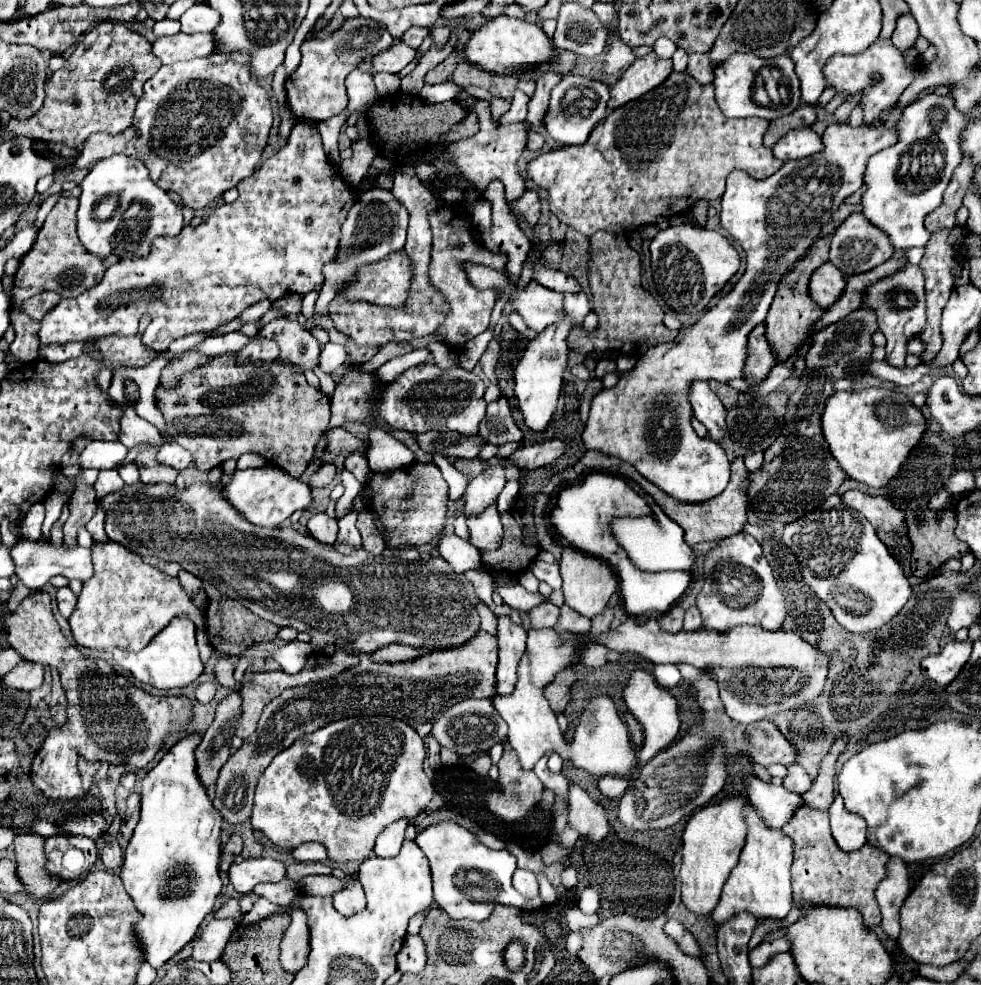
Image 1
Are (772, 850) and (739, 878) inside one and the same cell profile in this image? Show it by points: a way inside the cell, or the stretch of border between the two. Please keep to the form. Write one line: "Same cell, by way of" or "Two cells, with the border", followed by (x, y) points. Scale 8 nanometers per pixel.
Same cell, by way of (755, 876)

